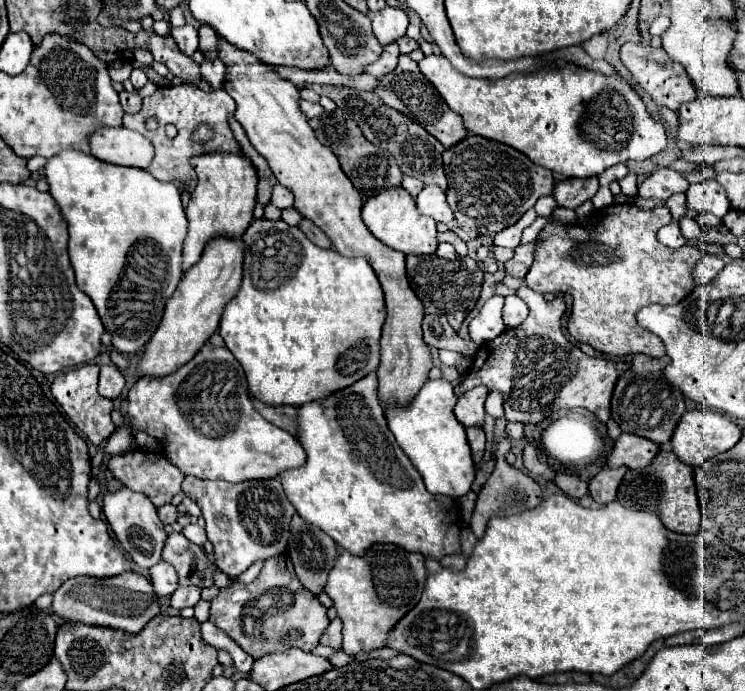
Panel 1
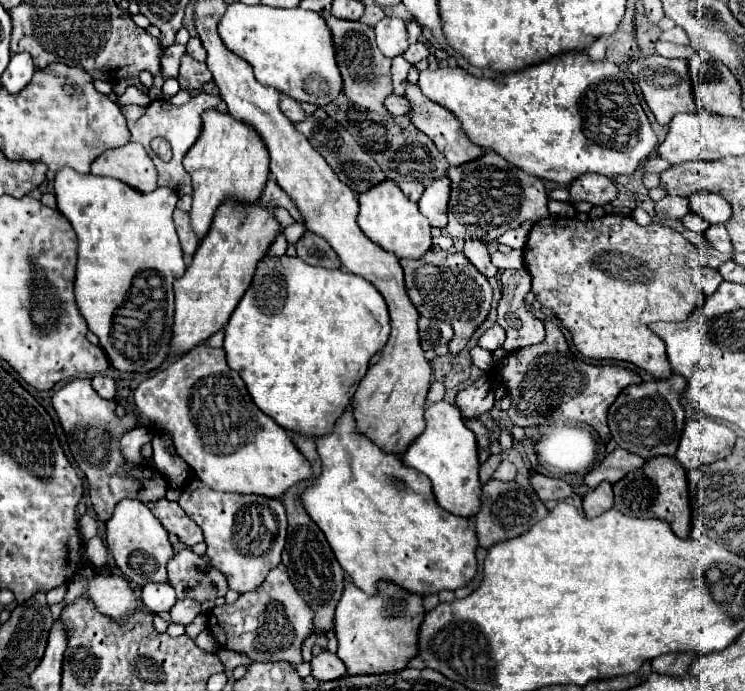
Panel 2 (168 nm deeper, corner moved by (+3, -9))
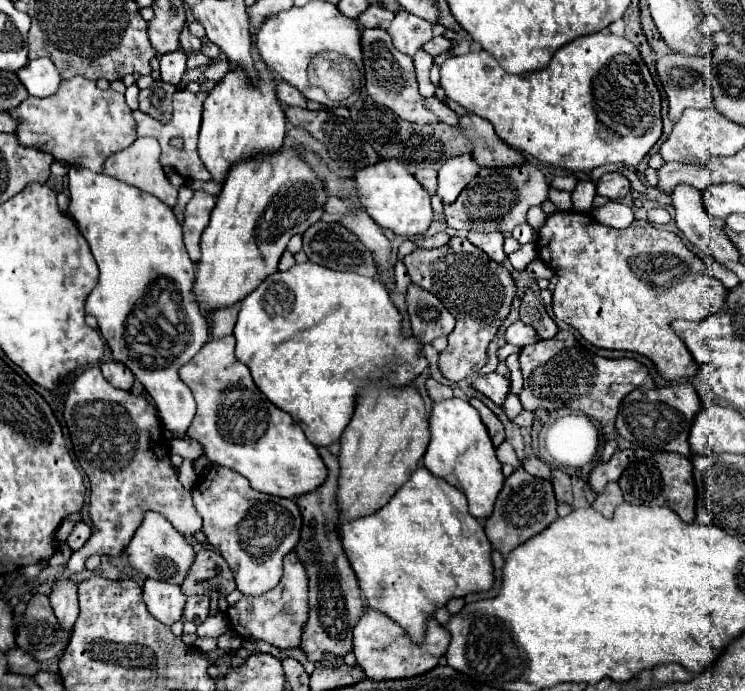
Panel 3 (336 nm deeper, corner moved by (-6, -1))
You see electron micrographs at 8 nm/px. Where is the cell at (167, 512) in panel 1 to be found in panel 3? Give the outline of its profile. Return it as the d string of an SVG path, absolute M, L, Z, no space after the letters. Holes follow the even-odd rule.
M90 366L68 392L64 420L76 460L92 484L88 504L92 536L68 562L74 574L84 570L84 562L92 554L120 556L142 524L142 516L150 510L166 516L182 536L200 532L202 516L194 508L192 492L180 484L178 468L170 462L168 440L158 420L158 410L144 396L114 388L98 366Z

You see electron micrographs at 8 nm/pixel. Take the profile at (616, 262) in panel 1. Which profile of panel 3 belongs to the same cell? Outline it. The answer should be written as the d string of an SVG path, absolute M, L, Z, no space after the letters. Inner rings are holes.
M560 210L546 218L546 224L540 228L536 248L540 258L558 276L552 302L554 316L576 328L584 340L606 350L638 352L650 358L656 364L658 374L662 374L662 378L668 382L690 378L698 372L698 364L694 364L694 358L684 342L672 332L670 322L678 318L698 322L708 314L718 312L724 306L728 290L722 282L708 274L704 262L694 256L674 232L658 230L644 220L634 220L626 230L616 230L598 224L588 214Z

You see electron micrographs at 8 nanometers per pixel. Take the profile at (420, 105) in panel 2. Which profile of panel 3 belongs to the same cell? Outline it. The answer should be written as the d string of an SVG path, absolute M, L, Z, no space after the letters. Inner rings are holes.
M468 114L460 118L460 130L466 132L466 136L472 140L474 150L472 156L478 166L482 168L504 168L504 166L518 166L524 164L524 156L502 142L492 124L476 114Z

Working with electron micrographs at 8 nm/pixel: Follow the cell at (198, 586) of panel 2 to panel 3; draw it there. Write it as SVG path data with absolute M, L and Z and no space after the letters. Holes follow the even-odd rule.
M200 550L182 584L186 596L204 594L210 598L222 598L236 590L232 570L216 550Z

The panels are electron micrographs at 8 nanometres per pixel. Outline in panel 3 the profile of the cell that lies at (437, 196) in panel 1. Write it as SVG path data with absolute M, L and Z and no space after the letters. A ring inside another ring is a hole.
M462 154L446 160L438 172L438 190L436 194L444 204L456 200L456 196L466 188L466 184L478 176L480 166L474 162L472 154Z

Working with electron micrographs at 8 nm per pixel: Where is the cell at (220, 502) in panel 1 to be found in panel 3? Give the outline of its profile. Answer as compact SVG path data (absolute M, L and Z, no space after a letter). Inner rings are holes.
M214 466L192 490L194 504L204 518L202 532L208 544L218 550L234 572L236 588L246 596L260 596L272 590L282 578L282 560L298 544L302 514L298 504L288 498L262 494L250 488L238 472Z

